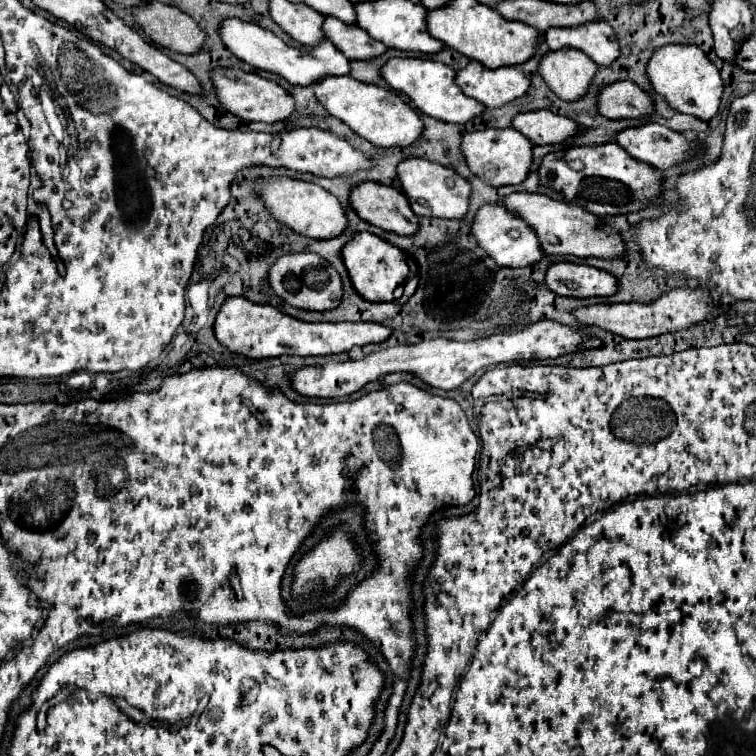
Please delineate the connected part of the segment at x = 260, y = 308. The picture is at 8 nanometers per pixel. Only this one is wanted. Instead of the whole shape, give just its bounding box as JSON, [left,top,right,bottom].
[214,298,392,358]

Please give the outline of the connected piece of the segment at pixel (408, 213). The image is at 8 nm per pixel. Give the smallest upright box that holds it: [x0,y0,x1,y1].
[350,182,420,236]

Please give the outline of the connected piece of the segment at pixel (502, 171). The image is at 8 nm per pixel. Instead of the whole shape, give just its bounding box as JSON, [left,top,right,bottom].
[462,128,532,186]

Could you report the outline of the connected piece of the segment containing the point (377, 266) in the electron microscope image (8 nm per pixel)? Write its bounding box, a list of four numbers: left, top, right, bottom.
[342,232,418,304]

